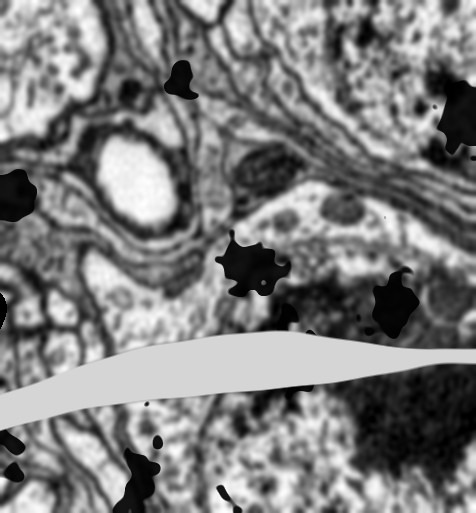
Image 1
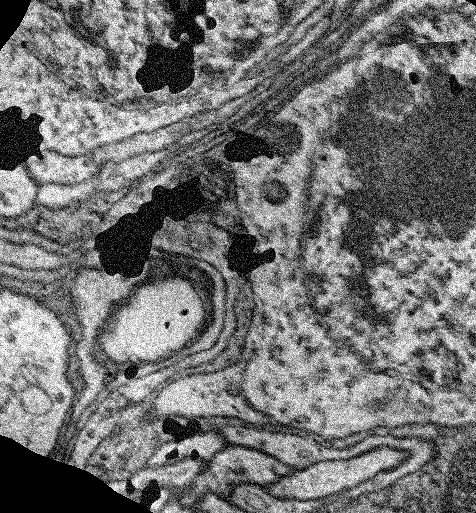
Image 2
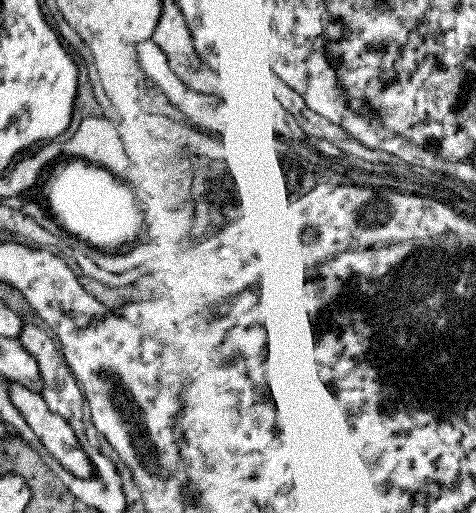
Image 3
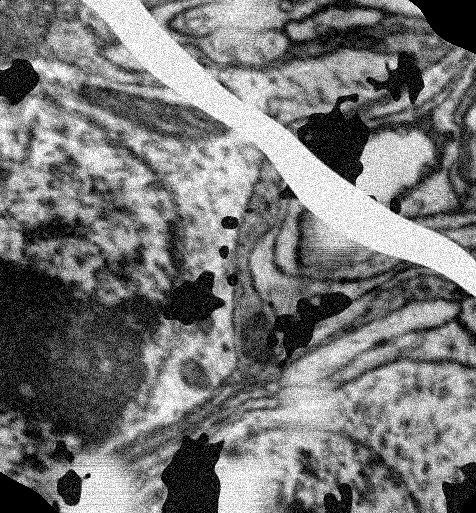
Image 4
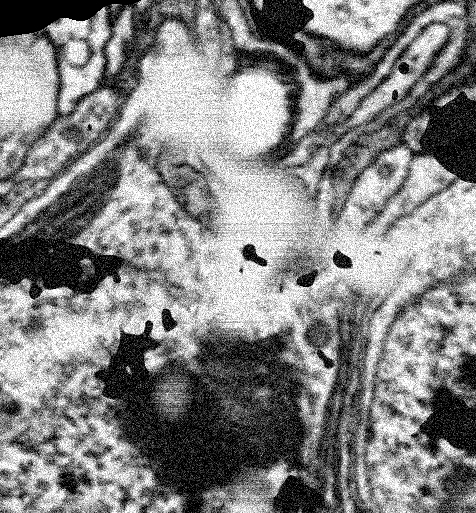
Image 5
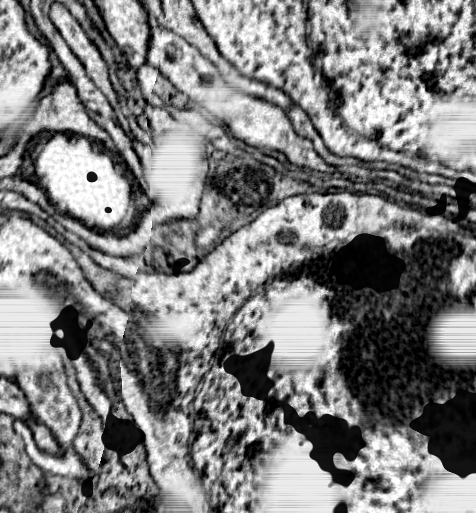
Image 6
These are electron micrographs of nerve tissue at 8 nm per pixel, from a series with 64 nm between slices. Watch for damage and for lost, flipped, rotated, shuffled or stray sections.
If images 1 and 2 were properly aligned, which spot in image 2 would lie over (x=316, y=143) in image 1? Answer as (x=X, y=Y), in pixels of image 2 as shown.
(x=200, y=133)

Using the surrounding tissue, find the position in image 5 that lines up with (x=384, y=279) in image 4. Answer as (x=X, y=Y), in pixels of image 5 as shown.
(x=327, y=163)

